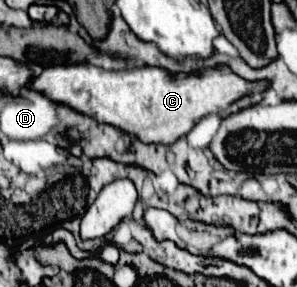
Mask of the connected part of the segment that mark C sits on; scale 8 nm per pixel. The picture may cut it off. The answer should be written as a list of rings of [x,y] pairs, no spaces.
[[[82,62],[48,66],[40,74],[32,76],[26,88],[50,98],[52,102],[92,116],[98,122],[112,124],[138,140],[172,144],[186,136],[204,116],[228,108],[244,96],[260,94],[264,84],[248,84],[248,80],[240,80],[240,76],[228,72],[228,66],[212,68],[212,72],[204,72],[204,76],[180,76],[180,80],[172,80],[172,76],[160,68],[104,70]]]

